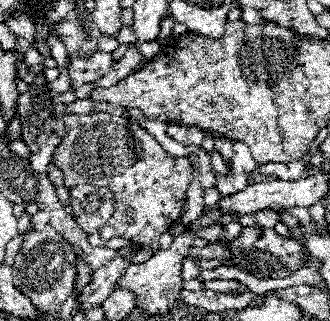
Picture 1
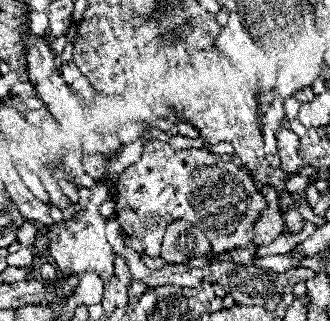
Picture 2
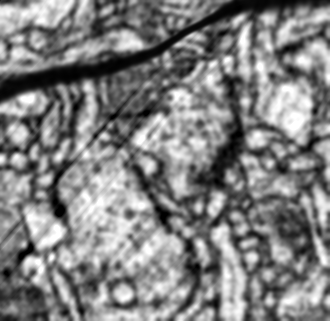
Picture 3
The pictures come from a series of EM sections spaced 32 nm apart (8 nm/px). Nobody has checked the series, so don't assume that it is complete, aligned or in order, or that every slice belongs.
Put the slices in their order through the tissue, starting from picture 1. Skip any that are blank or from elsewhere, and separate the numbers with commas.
1, 2, 3

